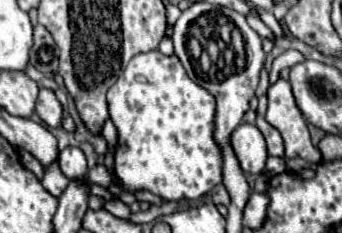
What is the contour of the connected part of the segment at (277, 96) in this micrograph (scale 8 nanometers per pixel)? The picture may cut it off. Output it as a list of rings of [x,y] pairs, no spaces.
[[[279,79],[267,91],[267,123],[271,123],[285,141],[285,157],[301,157],[309,163],[321,163],[321,151],[311,143],[307,123],[295,105],[291,85]]]

